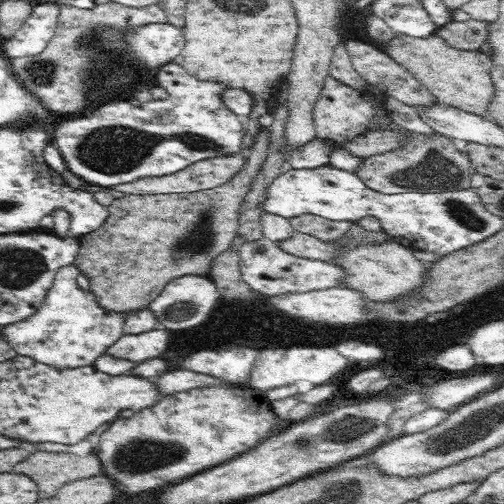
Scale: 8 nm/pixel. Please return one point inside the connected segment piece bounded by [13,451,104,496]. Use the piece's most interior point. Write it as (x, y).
(50, 471)

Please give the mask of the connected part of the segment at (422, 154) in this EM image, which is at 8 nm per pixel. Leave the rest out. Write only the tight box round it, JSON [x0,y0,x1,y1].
[356,133,474,195]

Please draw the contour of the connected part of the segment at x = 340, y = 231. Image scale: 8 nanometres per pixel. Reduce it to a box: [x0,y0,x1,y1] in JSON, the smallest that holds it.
[289,215,352,243]

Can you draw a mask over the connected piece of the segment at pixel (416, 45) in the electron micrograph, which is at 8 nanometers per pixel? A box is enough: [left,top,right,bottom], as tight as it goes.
[386,34,496,117]

